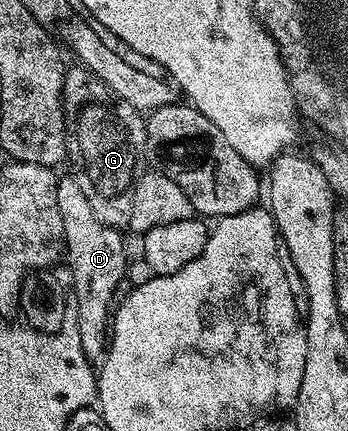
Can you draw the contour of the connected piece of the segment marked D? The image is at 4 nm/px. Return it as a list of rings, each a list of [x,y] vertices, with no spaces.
[[[74,176],[61,177],[56,183],[58,196],[58,216],[62,216],[64,229],[63,249],[66,262],[72,269],[72,286],[76,289],[76,335],[80,337],[80,351],[88,361],[96,364],[103,359],[110,345],[110,311],[113,309],[112,297],[118,280],[126,276],[129,255],[124,255],[124,238],[119,229],[102,224],[90,208],[78,180]]]

